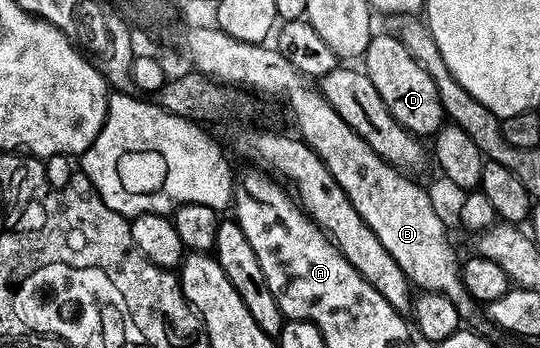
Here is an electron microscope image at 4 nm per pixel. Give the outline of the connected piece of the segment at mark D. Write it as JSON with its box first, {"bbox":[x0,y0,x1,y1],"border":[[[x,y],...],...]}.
{"bbox":[362,32,446,138],"border":[[[377,32],[370,39],[362,58],[362,69],[374,83],[374,88],[382,97],[382,102],[389,108],[390,115],[416,137],[431,138],[441,125],[445,124],[446,116],[439,101],[438,88],[435,87],[434,79],[391,32]]]}

